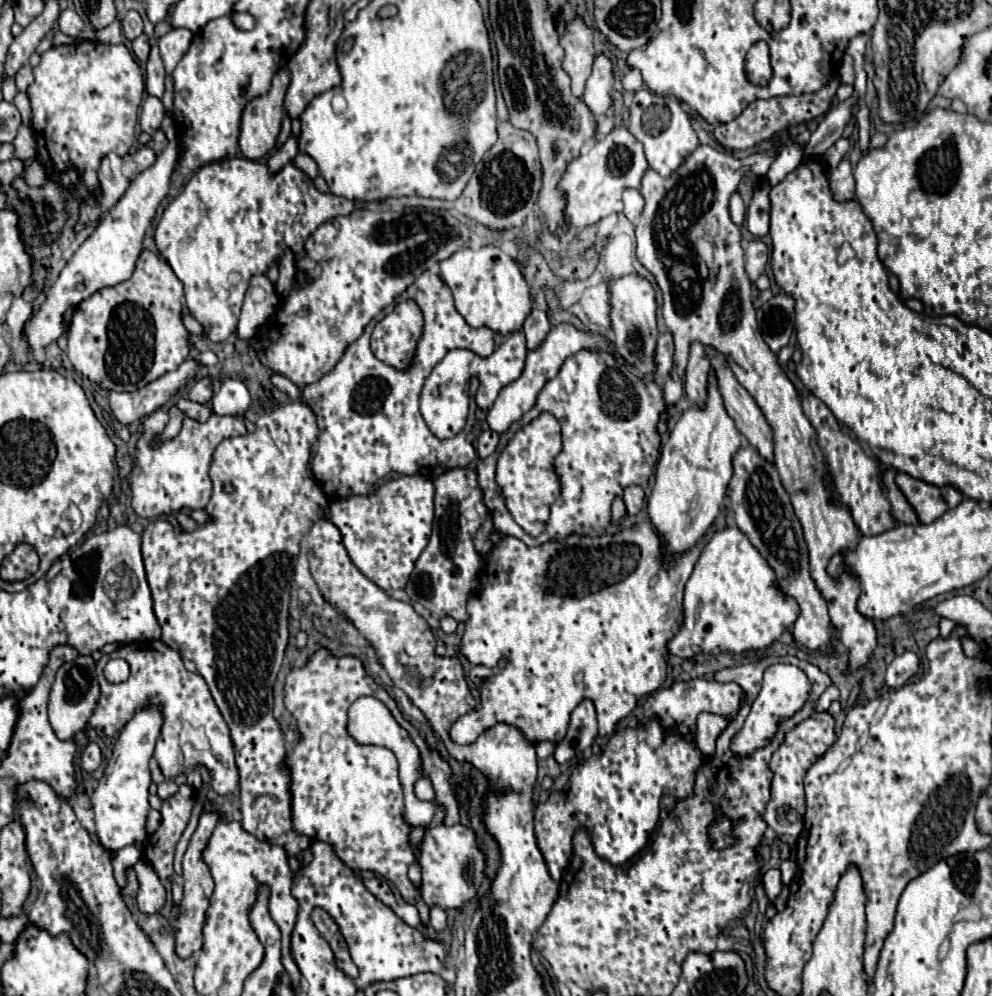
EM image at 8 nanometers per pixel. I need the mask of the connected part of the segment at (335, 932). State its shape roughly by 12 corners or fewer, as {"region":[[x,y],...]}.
{"region":[[315,908],[311,920],[331,944],[337,966],[357,978],[359,970],[349,956],[337,922]]}

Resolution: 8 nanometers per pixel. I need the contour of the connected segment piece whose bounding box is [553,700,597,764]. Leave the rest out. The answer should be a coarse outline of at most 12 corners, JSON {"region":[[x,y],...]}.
{"region":[[583,700],[553,758],[565,764],[585,754],[597,736],[595,708]]}

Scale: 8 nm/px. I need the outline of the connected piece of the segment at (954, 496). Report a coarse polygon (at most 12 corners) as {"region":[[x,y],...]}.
{"region":[[903,472],[895,484],[931,524],[955,508],[963,494],[949,484],[933,486]]}

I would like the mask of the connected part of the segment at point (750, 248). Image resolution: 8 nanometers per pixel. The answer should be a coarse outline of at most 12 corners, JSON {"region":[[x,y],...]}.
{"region":[[763,240],[745,246],[745,272],[755,282],[767,266],[769,250]]}

